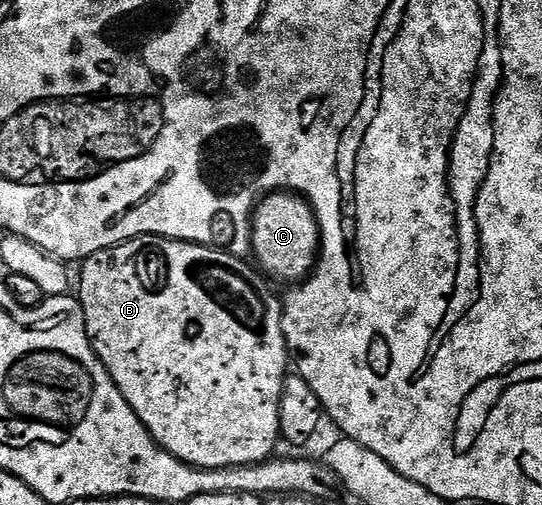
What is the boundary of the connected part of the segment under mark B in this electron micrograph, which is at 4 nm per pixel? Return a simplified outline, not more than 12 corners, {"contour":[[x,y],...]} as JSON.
{"contour":[[123,243],[86,332],[189,467],[280,444],[283,300],[246,261]]}

